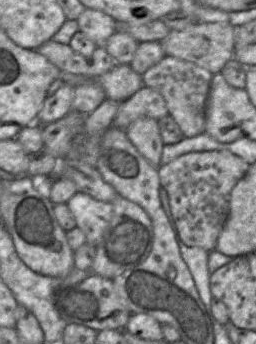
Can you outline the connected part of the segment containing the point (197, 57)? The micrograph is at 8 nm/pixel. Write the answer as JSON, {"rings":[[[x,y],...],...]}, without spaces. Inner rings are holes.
{"rings":[[[195,23],[181,31],[170,33],[160,43],[166,56],[194,63],[211,74],[216,74],[233,58],[235,37],[236,28],[229,23]]]}

